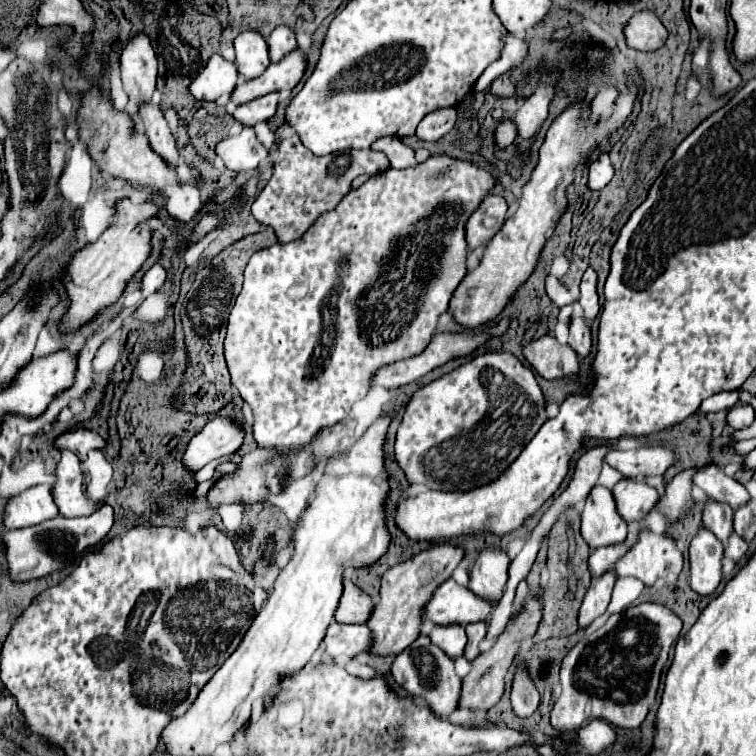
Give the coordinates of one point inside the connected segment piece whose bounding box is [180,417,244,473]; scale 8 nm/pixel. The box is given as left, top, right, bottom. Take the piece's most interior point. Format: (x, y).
(220, 437)

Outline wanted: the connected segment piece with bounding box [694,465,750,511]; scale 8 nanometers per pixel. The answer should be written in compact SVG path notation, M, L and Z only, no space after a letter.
M710 465L702 471L698 471L694 475L694 485L698 485L708 499L716 501L716 503L726 503L730 505L734 511L750 501L748 491L744 489L744 485L740 485L736 479L728 477L720 467Z

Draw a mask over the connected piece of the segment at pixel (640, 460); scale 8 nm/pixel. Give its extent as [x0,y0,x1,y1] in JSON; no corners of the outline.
[606,447,674,481]

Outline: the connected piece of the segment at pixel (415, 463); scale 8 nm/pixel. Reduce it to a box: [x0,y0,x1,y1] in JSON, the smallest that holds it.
[394,351,548,491]

